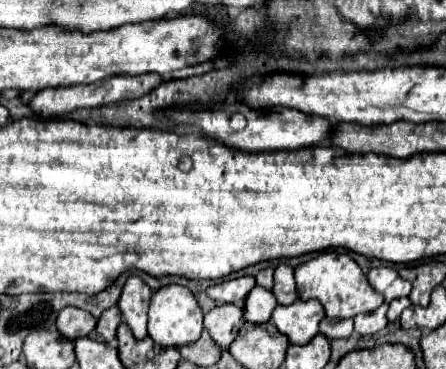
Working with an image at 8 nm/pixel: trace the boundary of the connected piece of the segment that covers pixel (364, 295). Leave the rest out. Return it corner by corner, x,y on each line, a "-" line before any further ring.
336,251
320,253
314,259
298,265
296,267
296,289
298,289
298,297
304,301
318,299
324,305
326,317
330,319
348,319
360,313
370,313
376,307
380,307
384,301
382,295
370,287
358,263
352,257
340,255

